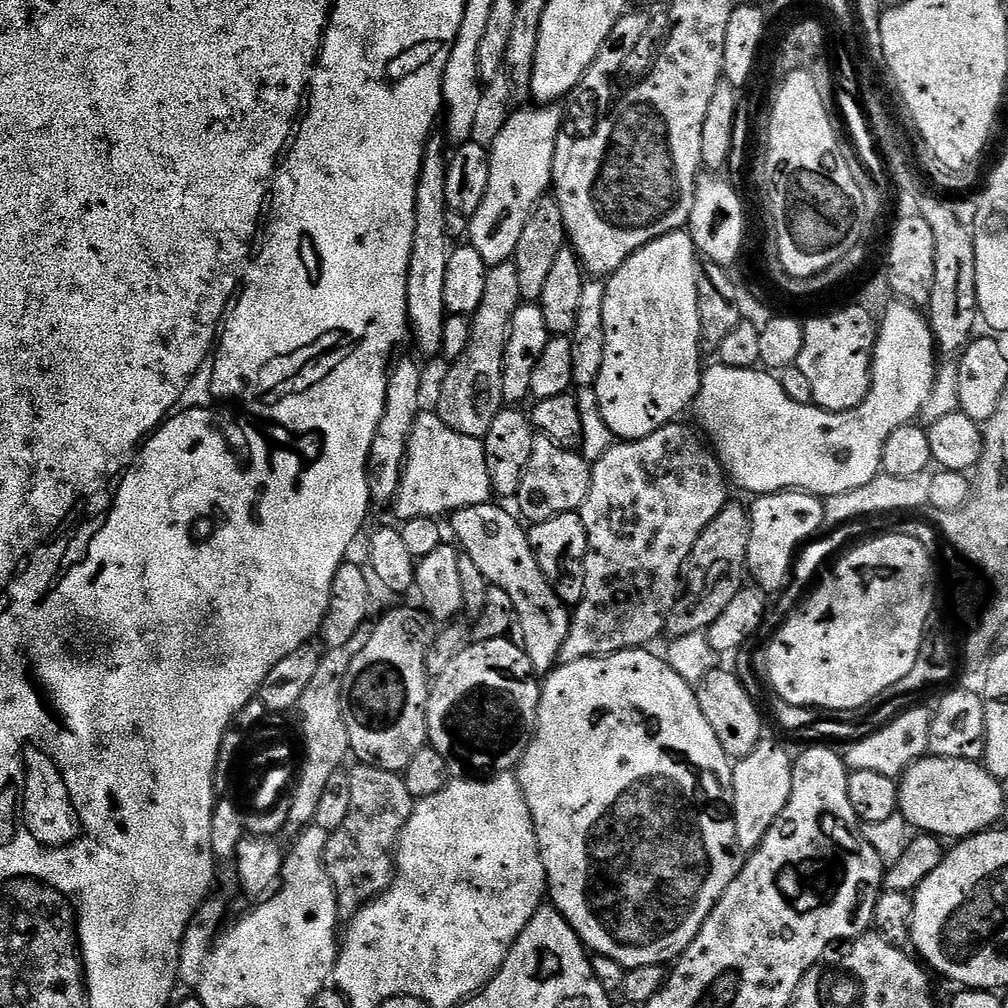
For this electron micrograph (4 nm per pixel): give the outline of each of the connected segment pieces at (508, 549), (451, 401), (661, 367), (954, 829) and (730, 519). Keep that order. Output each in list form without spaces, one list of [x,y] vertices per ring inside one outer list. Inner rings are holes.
[[[489,502],[453,512],[450,521],[452,532],[456,535],[455,543],[462,549],[463,555],[474,558],[474,566],[482,570],[491,587],[501,588],[510,594],[518,643],[526,658],[530,658],[533,672],[547,674],[557,667],[572,617],[569,605],[560,601],[546,574],[542,574],[542,566],[538,566],[538,558],[534,558],[525,525],[513,516],[506,509],[499,508],[496,502]]]
[[[515,263],[494,264],[486,274],[486,294],[471,317],[472,333],[466,350],[457,360],[451,361],[448,373],[440,384],[440,397],[436,400],[436,415],[458,430],[458,434],[483,437],[490,430],[490,422],[505,407],[502,394],[502,362],[506,354],[506,342],[514,310],[522,303],[518,290],[518,270]]]
[[[687,230],[671,232],[639,248],[621,268],[607,277],[604,284],[602,322],[606,326],[606,354],[602,358],[602,370],[598,373],[595,392],[601,416],[605,420],[606,426],[612,431],[613,437],[619,438],[621,441],[627,442],[646,438],[650,434],[654,434],[654,430],[679,421],[683,417],[680,415],[687,408],[689,411],[695,405],[702,375],[702,363],[700,364],[700,359],[702,359],[700,350],[700,315],[698,314],[698,278],[702,272],[701,269],[696,269],[696,260],[698,261],[698,253],[689,232]]]
[[[929,754],[909,766],[898,783],[899,815],[904,816],[917,833],[941,838],[949,836],[949,841],[956,842],[975,836],[977,832],[987,832],[1001,823],[1005,785],[991,776],[983,763]]]
[[[729,502],[702,530],[694,542],[692,557],[682,573],[682,591],[668,615],[666,632],[672,638],[692,638],[703,633],[730,606],[734,594],[746,584],[746,561],[750,546],[750,518],[745,505]]]

